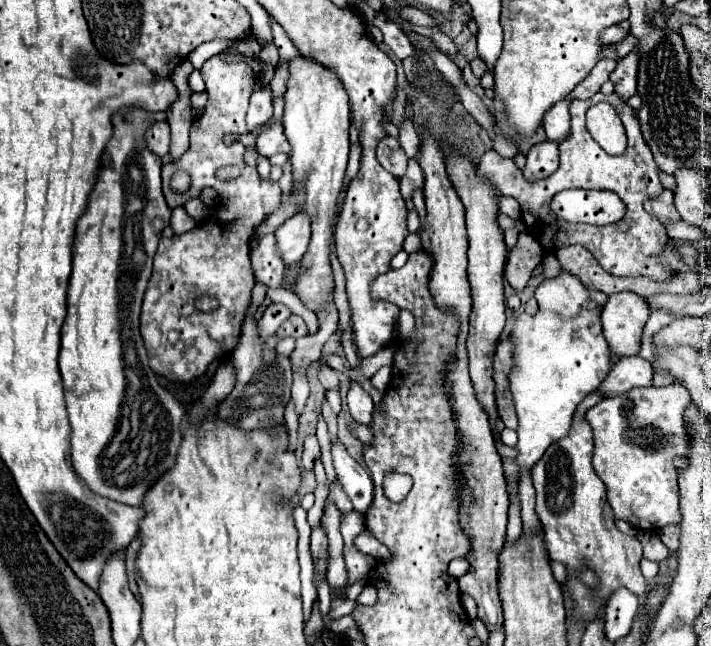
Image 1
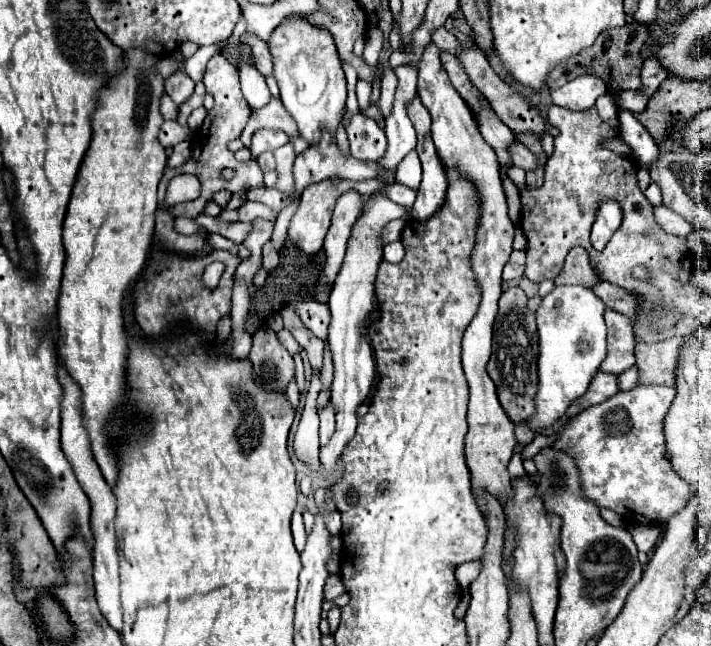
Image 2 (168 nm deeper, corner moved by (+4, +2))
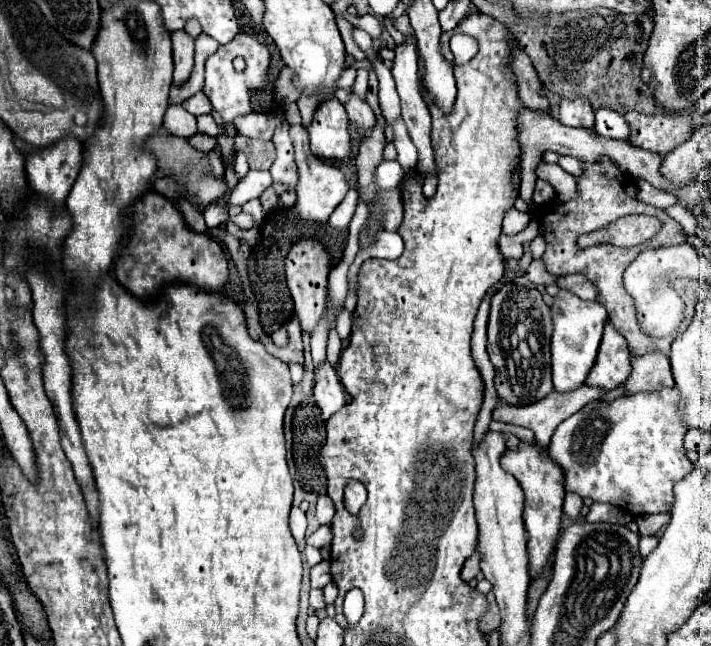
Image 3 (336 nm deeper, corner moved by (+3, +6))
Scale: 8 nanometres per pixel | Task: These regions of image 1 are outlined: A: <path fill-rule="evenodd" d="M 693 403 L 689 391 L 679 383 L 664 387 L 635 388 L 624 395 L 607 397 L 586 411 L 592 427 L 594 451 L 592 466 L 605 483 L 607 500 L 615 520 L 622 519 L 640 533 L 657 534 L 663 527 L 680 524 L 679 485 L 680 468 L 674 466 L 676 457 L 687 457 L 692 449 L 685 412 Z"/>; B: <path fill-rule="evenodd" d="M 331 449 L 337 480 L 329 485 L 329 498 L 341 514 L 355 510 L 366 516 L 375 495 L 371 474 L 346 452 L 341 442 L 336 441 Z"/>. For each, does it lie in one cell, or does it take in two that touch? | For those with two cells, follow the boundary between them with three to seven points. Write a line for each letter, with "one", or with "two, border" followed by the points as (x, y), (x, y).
A: one
B: two, border (336, 481), (351, 502), (353, 509)

